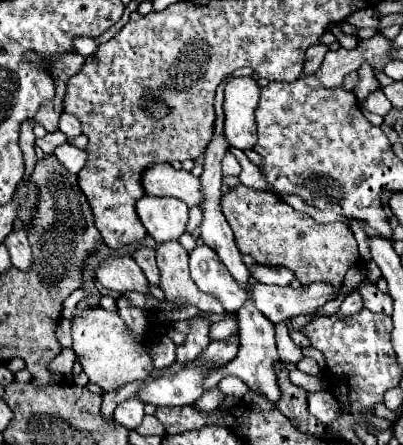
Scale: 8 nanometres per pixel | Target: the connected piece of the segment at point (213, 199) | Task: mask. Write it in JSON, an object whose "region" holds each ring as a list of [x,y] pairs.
{"region":[[[223,134],[213,136],[211,142],[207,144],[205,162],[203,162],[203,168],[205,168],[205,170],[203,170],[203,174],[201,174],[205,198],[203,198],[203,202],[201,202],[201,206],[203,206],[203,224],[199,226],[199,232],[201,232],[201,236],[203,236],[203,242],[205,242],[207,246],[211,246],[211,248],[219,254],[219,258],[223,260],[223,264],[227,266],[227,270],[231,272],[231,276],[237,280],[237,284],[239,284],[245,292],[251,292],[251,286],[249,286],[249,278],[251,278],[249,268],[243,264],[241,252],[237,250],[235,240],[233,240],[233,232],[231,232],[231,228],[229,228],[225,216],[221,214],[221,178],[223,178],[223,176],[221,176],[221,160],[223,160],[223,156],[225,156],[227,150],[229,150],[229,142],[227,142],[227,138],[225,138]]]}

